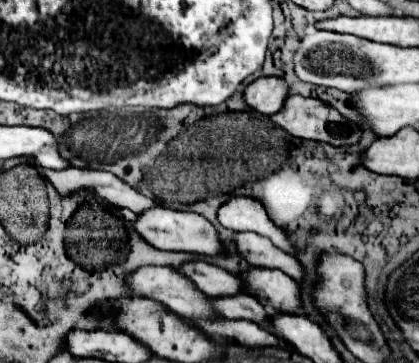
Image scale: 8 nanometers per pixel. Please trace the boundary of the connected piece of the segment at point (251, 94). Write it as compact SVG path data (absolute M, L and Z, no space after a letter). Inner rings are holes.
M273 76L259 78L243 90L245 104L263 116L271 116L279 112L285 96L287 96L287 84L283 84L283 80L273 78Z

